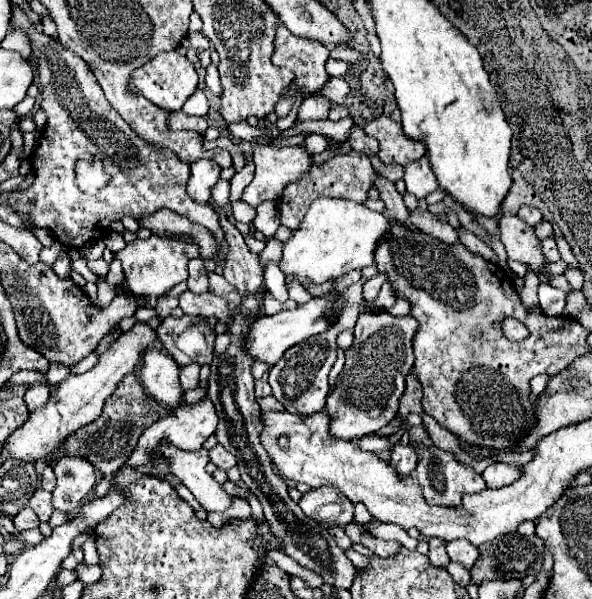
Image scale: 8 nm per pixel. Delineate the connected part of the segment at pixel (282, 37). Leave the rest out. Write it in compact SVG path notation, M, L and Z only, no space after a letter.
M280 24L280 32L276 32L276 52L272 56L272 64L274 66L280 66L280 68L288 68L288 70L294 72L292 84L296 86L296 92L292 96L286 96L286 94L280 96L280 100L276 102L276 108L274 108L274 112L276 112L278 118L288 116L290 110L292 110L292 106L296 104L296 100L300 96L306 96L308 98L308 96L316 94L328 82L330 76L328 76L328 72L324 68L328 56L330 56L330 52L322 44L316 44L316 42L310 42L310 40L300 40L300 38L292 36L288 32L288 28L284 28L284 24Z

